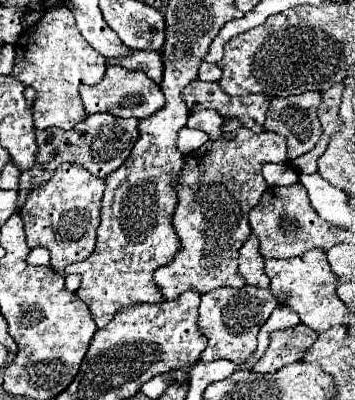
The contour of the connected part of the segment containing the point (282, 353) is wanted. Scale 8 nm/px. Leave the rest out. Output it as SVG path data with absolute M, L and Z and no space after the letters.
M297 324L287 330L275 330L269 338L269 346L267 346L265 354L259 358L259 362L253 368L263 374L265 372L273 374L283 366L293 364L293 362L301 360L305 350L309 350L313 346L317 336L319 334L305 324Z

